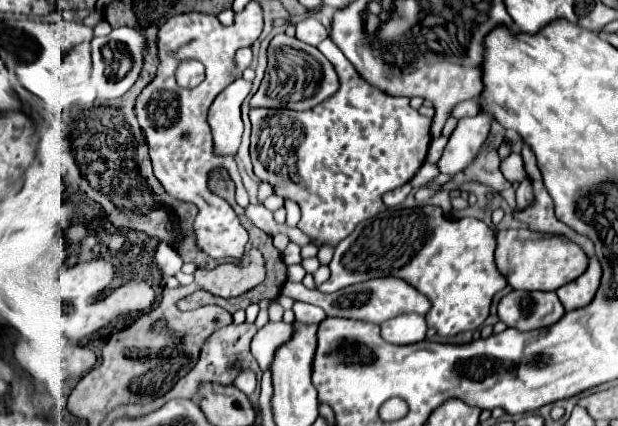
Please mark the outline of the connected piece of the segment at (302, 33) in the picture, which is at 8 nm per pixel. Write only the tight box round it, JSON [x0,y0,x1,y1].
[296,16,328,46]

